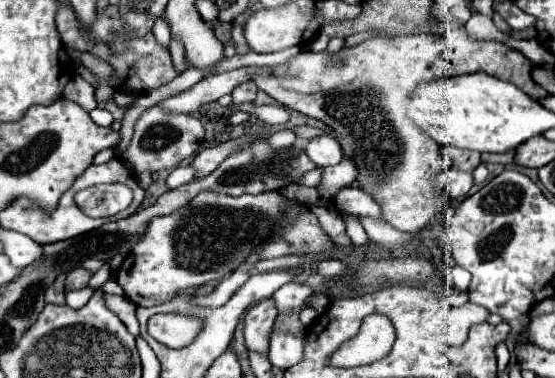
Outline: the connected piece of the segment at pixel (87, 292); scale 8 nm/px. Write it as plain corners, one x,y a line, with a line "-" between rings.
87,286
87,288
83,288
83,290
71,290
71,292
67,292
67,306
71,306
71,308
81,308
83,304
87,304
87,300
93,296
93,290

